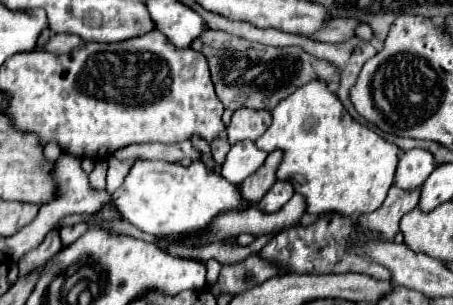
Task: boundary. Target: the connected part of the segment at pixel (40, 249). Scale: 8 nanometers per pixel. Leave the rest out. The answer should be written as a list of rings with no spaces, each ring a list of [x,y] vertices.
[[[51,230],[37,248],[29,250],[25,256],[19,258],[19,262],[17,262],[19,278],[25,278],[25,276],[31,274],[33,270],[41,268],[41,264],[45,264],[45,262],[47,262],[55,252],[59,252],[59,250],[61,250],[59,230]]]

